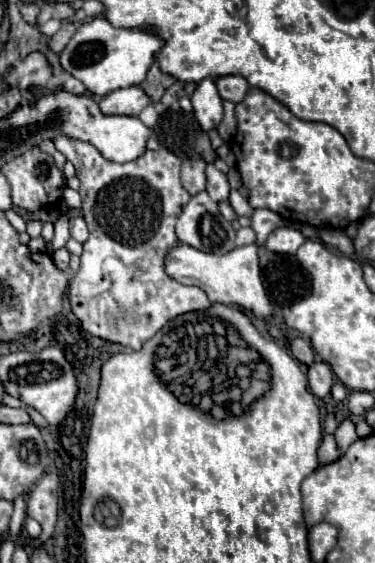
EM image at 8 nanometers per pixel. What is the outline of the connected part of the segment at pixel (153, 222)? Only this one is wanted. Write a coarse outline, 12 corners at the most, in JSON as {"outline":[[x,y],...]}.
{"outline":[[58,137],[90,229],[82,329],[138,351],[208,309],[164,271],[190,201],[168,149],[128,163]]}

